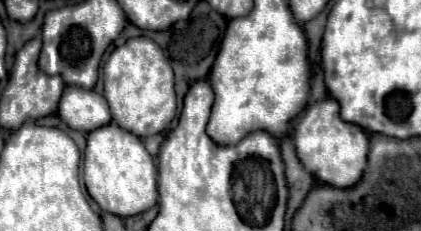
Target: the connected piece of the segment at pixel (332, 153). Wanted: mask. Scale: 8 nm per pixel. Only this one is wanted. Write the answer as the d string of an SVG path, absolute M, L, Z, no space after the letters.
M329 97L325 101L317 101L311 107L307 107L295 123L293 137L299 161L319 181L345 189L353 187L361 179L367 167L369 135L359 125L343 123L343 119L339 117L339 103L335 99Z

